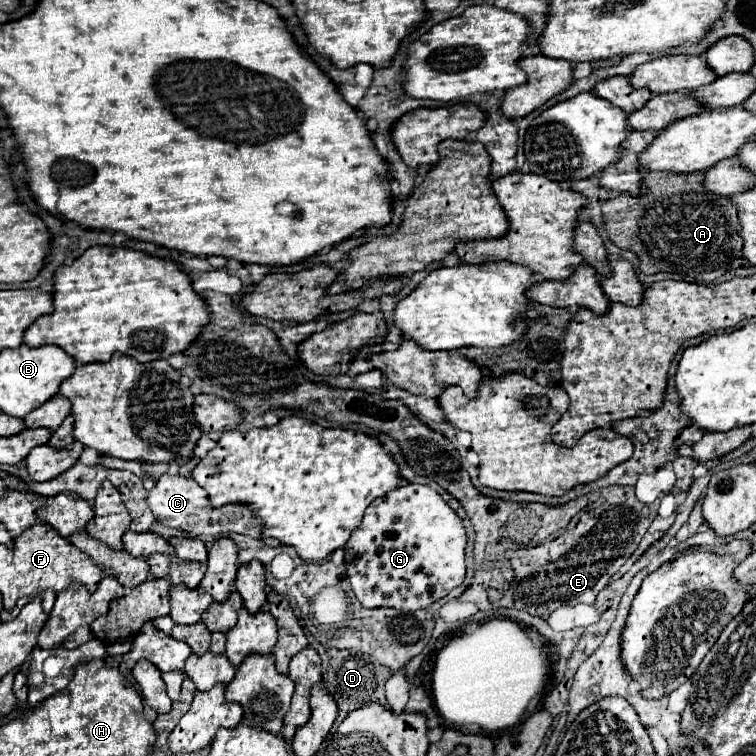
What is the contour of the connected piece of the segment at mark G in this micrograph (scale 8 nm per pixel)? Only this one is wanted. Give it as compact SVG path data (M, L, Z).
M405 484L389 492L385 498L375 500L363 516L361 528L357 528L349 544L345 546L345 564L351 588L365 608L397 608L413 612L427 608L433 602L445 598L453 588L465 580L465 546L467 532L463 520L449 508L449 504L429 486Z

